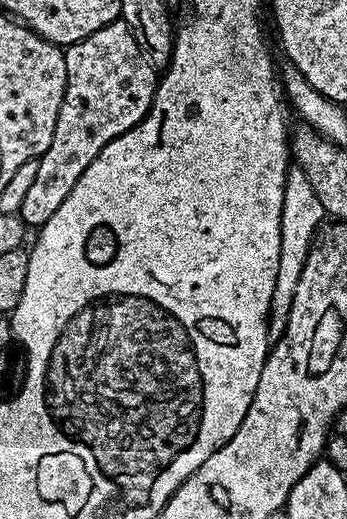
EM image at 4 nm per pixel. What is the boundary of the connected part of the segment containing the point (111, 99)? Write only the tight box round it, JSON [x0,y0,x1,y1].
[19,18,158,229]

